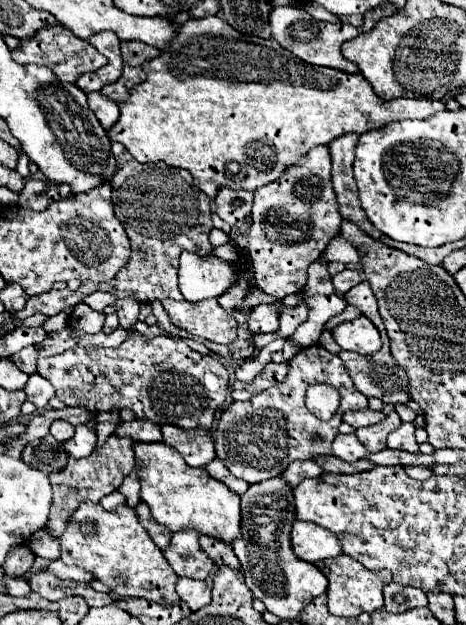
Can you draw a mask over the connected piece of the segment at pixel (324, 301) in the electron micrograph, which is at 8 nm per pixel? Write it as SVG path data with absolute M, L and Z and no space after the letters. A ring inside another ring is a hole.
M313 295L305 297L305 303L309 305L309 309L319 309L319 335L323 331L323 325L347 307L347 301L337 295Z

